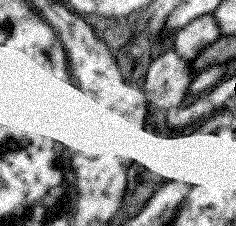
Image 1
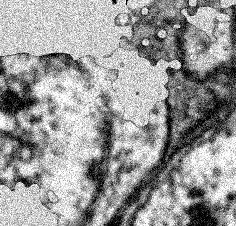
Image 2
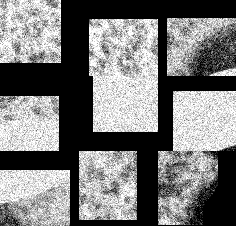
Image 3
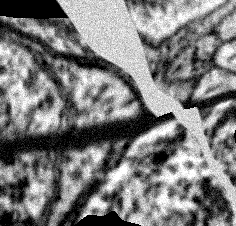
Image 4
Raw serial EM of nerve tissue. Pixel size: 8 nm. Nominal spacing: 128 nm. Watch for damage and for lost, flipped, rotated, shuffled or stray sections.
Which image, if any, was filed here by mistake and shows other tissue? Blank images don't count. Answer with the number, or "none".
3

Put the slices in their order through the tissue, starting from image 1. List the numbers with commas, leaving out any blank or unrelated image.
1, 4, 2

